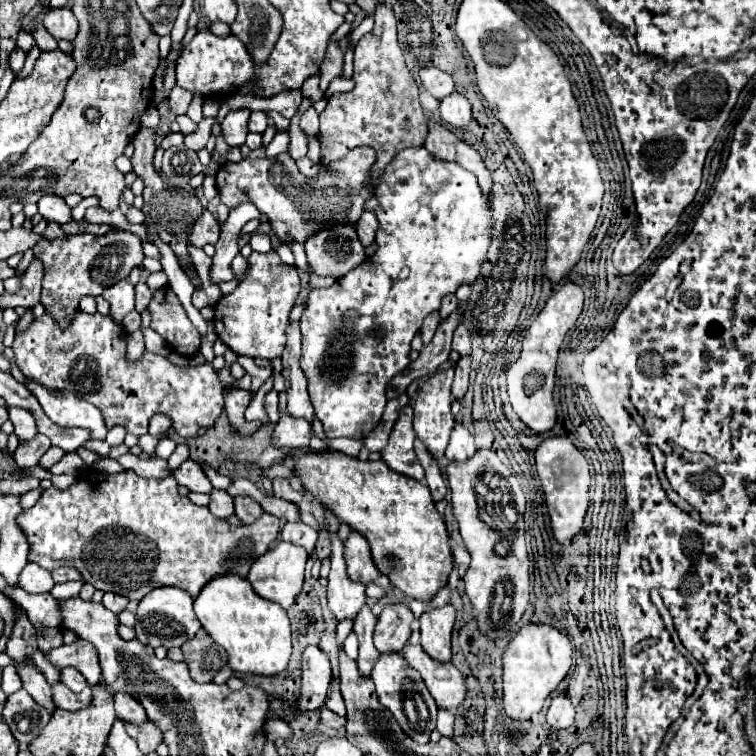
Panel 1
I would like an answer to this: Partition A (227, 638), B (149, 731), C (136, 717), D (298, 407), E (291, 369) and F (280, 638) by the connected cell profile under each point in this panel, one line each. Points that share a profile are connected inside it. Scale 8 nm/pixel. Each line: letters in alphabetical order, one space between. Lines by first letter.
A F
B
C
D E

